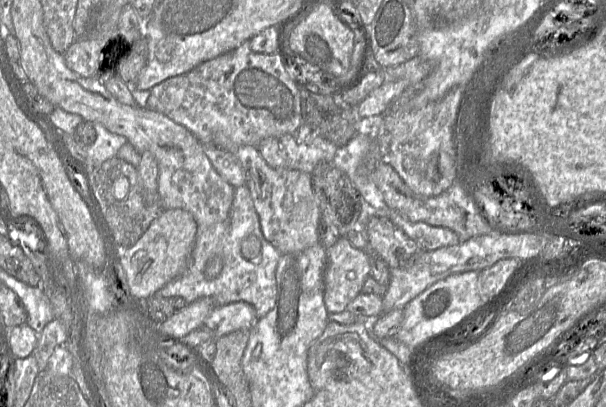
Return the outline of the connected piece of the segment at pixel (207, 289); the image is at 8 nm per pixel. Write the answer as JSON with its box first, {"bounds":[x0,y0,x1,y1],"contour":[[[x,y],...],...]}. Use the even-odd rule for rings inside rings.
{"bounds":[157,185,281,319],"contour":[[[245,185],[236,187],[228,220],[211,226],[198,225],[195,244],[185,271],[157,293],[163,297],[182,297],[188,304],[199,298],[209,298],[215,306],[248,303],[253,306],[259,319],[275,305],[276,268],[281,255],[262,233],[249,189]],[[213,256],[221,256],[224,263],[220,274],[214,279],[208,279],[204,275],[204,269]]]}

